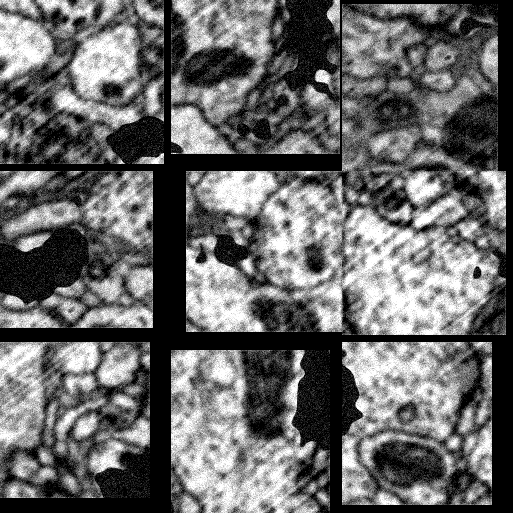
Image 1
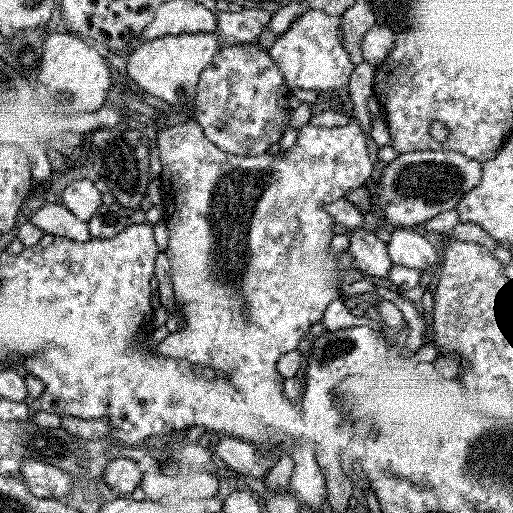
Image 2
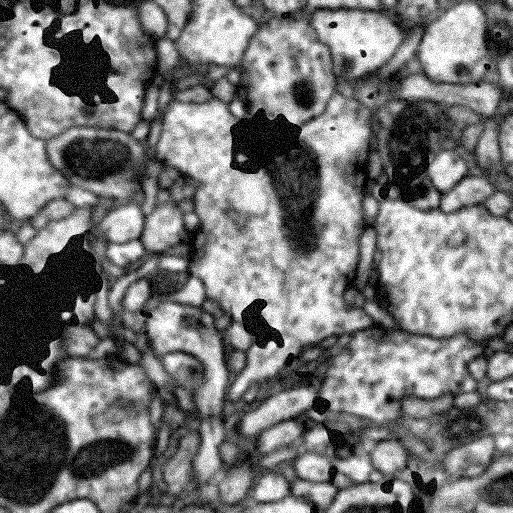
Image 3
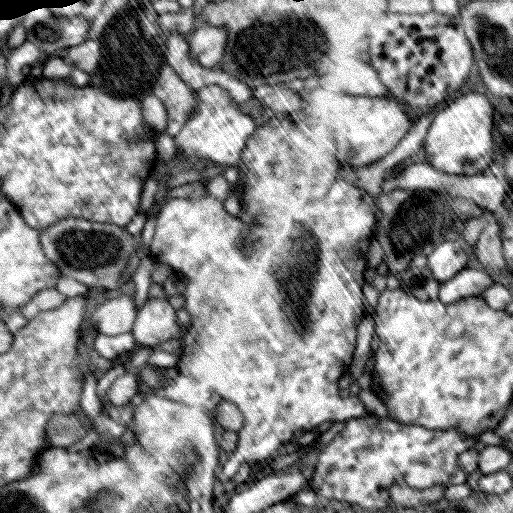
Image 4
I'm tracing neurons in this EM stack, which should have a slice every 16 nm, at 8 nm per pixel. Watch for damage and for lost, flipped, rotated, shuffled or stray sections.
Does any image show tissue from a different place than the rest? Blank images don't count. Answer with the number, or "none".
none

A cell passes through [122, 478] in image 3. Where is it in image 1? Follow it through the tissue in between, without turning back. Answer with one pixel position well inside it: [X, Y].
[209, 47]

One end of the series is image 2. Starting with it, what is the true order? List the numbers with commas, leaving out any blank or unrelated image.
2, 1, 3, 4

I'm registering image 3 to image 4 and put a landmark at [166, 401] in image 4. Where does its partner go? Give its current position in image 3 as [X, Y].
[178, 305]

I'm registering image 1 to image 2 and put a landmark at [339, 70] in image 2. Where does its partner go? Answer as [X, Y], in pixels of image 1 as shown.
[207, 192]

